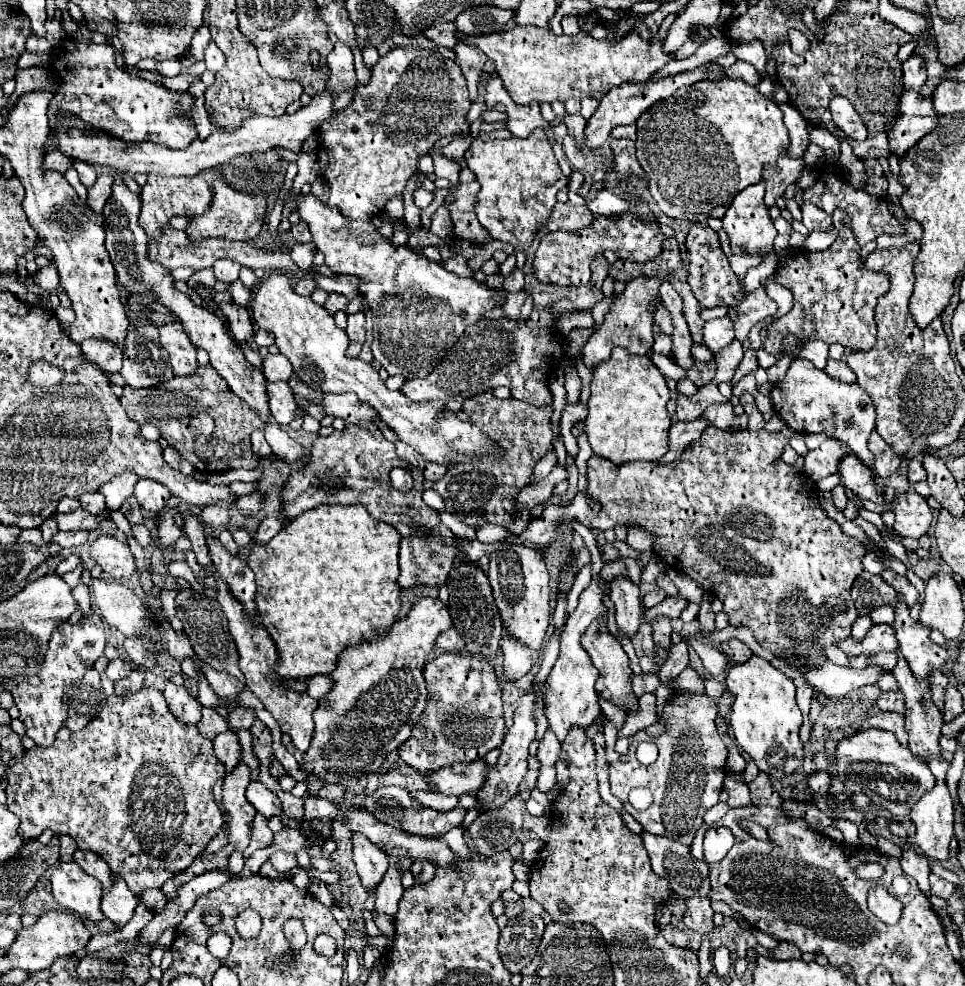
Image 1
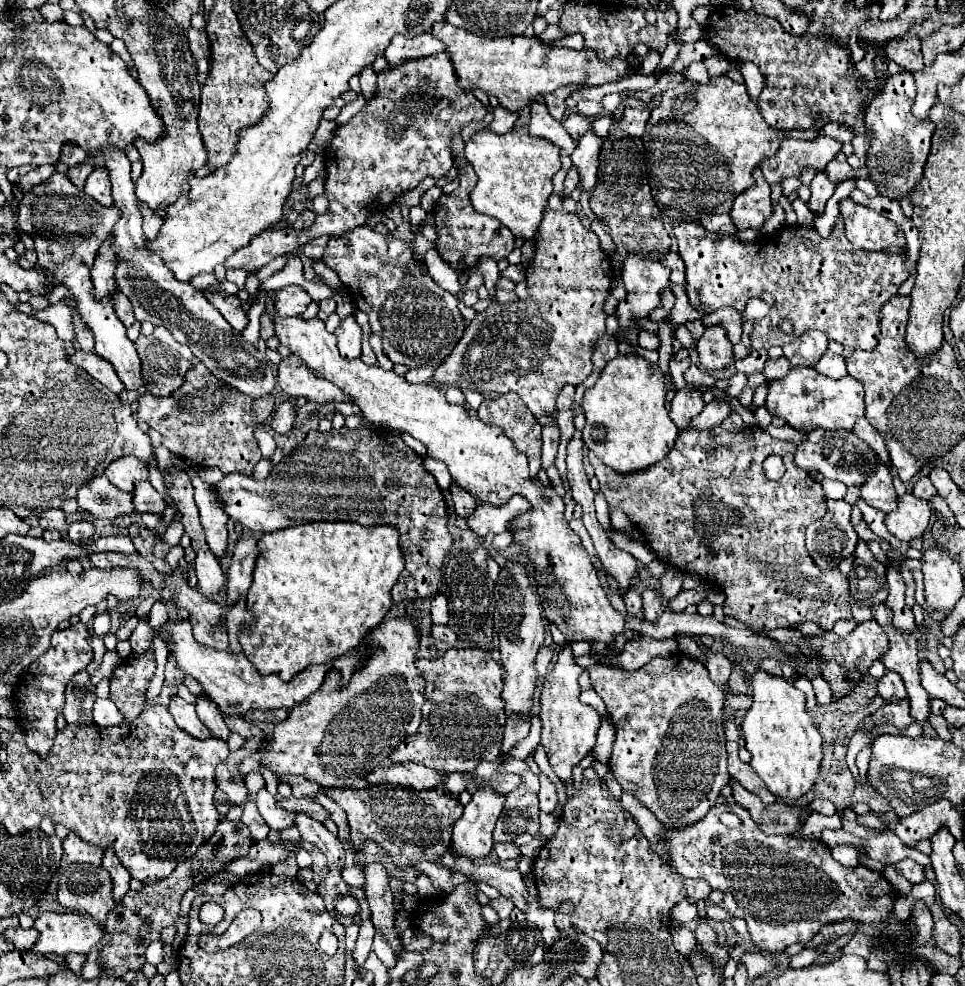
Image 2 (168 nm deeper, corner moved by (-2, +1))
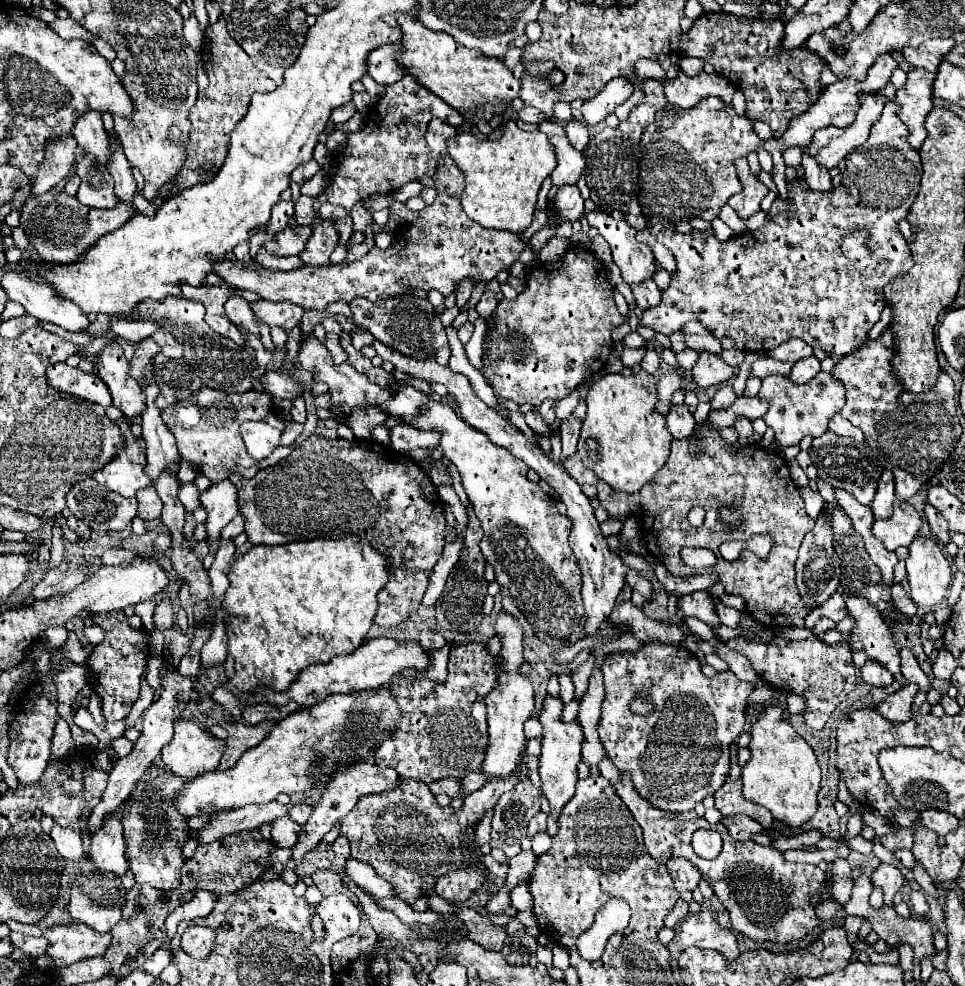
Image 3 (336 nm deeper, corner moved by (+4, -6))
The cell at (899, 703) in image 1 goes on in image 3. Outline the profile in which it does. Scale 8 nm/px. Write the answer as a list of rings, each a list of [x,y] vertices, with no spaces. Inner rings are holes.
[[[866,662],[866,666],[862,668],[862,678],[866,684],[870,684],[874,688],[886,688],[894,682],[892,674],[886,672],[886,668],[876,662]]]

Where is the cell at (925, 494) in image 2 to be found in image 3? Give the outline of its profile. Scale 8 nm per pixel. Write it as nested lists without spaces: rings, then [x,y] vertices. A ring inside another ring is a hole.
[[[924,504],[924,514],[926,514],[926,520],[930,524],[930,532],[934,536],[934,540],[944,546],[948,542],[948,522],[946,518],[932,506],[932,504]]]

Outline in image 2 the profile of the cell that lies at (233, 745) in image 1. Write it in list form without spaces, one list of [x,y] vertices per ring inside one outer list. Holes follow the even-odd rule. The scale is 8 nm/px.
[[[198,695],[198,701],[196,701],[196,713],[200,717],[200,721],[210,729],[210,733],[218,739],[226,739],[230,735],[230,729],[226,727],[224,723],[224,717],[218,709],[218,705],[206,695]]]

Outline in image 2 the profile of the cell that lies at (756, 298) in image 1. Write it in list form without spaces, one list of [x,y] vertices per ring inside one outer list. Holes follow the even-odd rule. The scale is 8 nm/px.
[[[724,307],[718,311],[712,311],[708,315],[702,317],[702,325],[704,327],[712,327],[712,325],[720,325],[726,331],[726,337],[730,343],[740,343],[740,335],[742,335],[742,313],[734,311],[732,307]]]

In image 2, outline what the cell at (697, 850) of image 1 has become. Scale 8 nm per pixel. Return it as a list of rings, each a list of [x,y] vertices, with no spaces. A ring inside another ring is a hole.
[[[716,805],[712,807],[706,817],[702,817],[698,823],[676,827],[676,829],[664,829],[662,841],[668,845],[668,863],[670,867],[682,875],[682,877],[694,877],[694,879],[704,879],[712,885],[712,889],[718,889],[724,893],[724,909],[728,909],[734,917],[740,917],[748,925],[748,933],[752,943],[762,949],[762,951],[784,951],[792,943],[808,943],[820,927],[844,919],[856,919],[860,923],[876,923],[880,931],[880,945],[888,951],[888,957],[896,963],[902,963],[906,959],[916,957],[914,949],[918,945],[934,945],[932,939],[932,915],[928,907],[918,901],[916,907],[912,909],[910,919],[896,931],[884,933],[884,907],[892,907],[896,893],[894,887],[884,879],[882,873],[876,873],[864,865],[858,867],[844,867],[836,863],[830,855],[830,849],[822,841],[806,841],[798,837],[780,837],[780,835],[764,835],[756,825],[752,825],[752,817],[744,813],[740,805]],[[724,811],[736,813],[742,821],[740,829],[730,829],[720,823],[720,815]],[[836,895],[848,895],[844,901],[836,901]],[[908,925],[916,927],[916,933],[910,935]]]

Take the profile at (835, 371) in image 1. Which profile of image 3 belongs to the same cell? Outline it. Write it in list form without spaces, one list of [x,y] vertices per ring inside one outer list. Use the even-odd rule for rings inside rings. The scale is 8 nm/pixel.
[[[810,356],[810,358],[798,360],[798,362],[792,366],[792,374],[790,374],[790,378],[792,378],[796,384],[804,384],[804,382],[812,380],[820,370],[822,370],[820,360],[818,360],[816,356]]]

